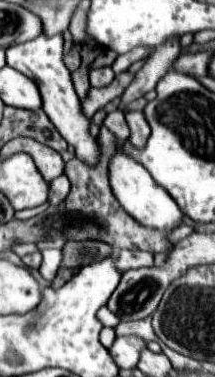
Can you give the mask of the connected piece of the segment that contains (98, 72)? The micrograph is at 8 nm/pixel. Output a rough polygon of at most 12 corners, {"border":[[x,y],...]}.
{"border":[[111,67],[89,71],[91,87],[107,87],[115,75]]}

